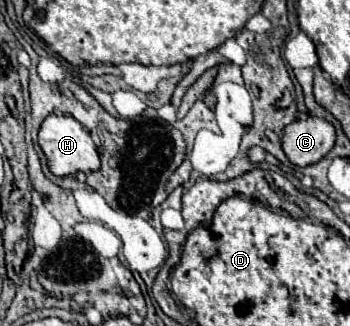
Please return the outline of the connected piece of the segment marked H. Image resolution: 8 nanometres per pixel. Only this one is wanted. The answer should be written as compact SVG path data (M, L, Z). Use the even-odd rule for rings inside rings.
M51 113L39 129L39 147L49 159L49 169L55 175L77 175L79 171L97 171L101 167L99 163L99 151L87 133L87 129L73 119L71 115L55 115Z

